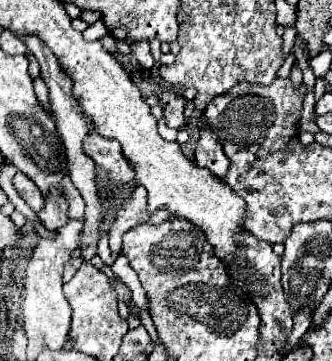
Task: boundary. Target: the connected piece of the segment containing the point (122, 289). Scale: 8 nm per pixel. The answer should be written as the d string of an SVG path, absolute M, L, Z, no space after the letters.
M115 277L115 279L111 279L111 289L117 293L117 299L119 301L123 301L125 305L127 305L127 309L129 309L129 313L131 315L135 315L137 319L141 319L141 315L139 315L139 309L135 307L135 303L133 303L133 299L131 299L131 289L119 279L119 277Z

